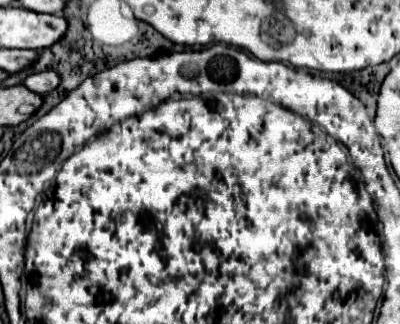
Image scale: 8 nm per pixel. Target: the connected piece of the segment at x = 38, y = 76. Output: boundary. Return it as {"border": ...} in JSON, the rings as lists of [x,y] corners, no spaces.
{"border":[[[42,71],[42,73],[34,73],[28,75],[24,85],[40,95],[48,95],[50,91],[54,91],[60,85],[60,75],[56,71]]]}

